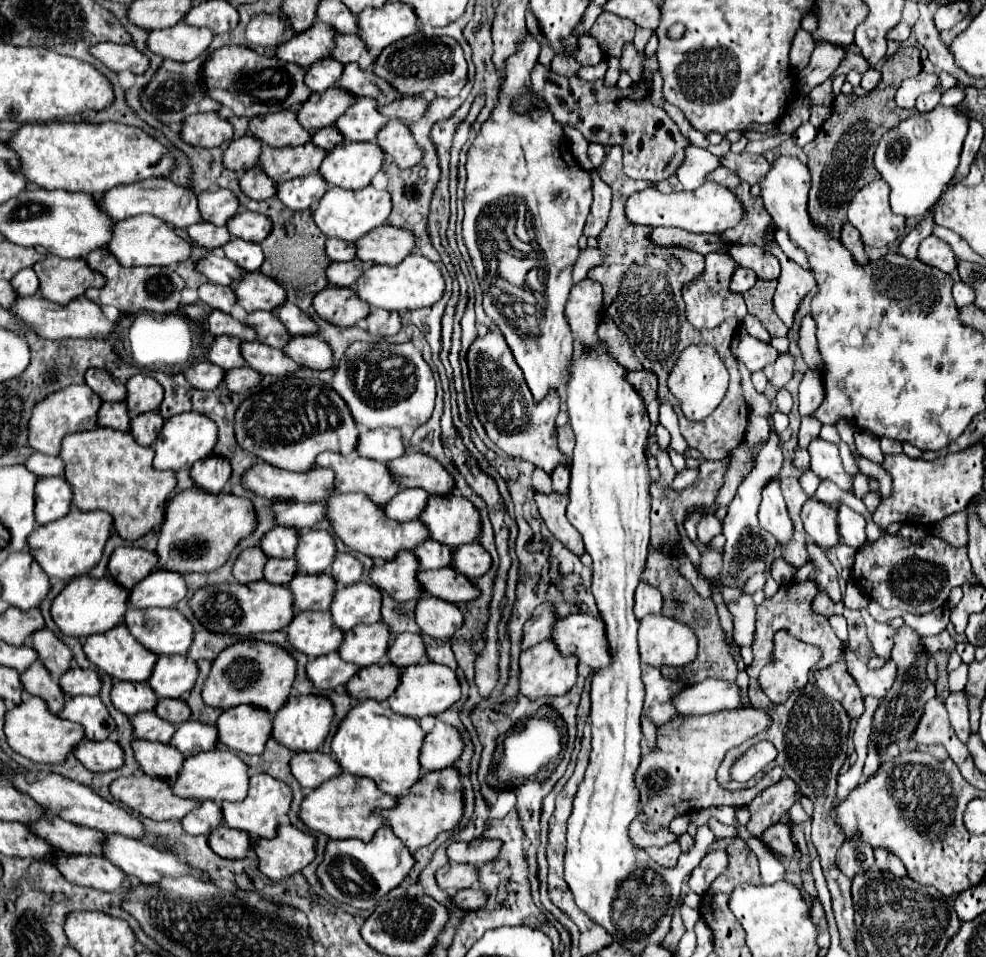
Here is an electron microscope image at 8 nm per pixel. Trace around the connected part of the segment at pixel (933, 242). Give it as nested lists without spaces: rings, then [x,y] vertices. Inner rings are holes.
[[[935,235],[923,239],[923,243],[919,245],[919,251],[917,251],[917,259],[947,275],[953,273],[957,267],[957,259],[955,259],[951,247],[945,241],[937,239]]]

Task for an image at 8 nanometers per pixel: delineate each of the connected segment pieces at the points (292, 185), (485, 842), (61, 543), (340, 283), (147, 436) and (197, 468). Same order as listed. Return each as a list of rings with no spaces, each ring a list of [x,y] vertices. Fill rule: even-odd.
[[[309,175],[307,179],[291,179],[277,185],[277,197],[291,211],[313,209],[325,191],[327,183],[321,175]]]
[[[475,839],[471,843],[449,843],[447,847],[447,857],[449,861],[455,863],[465,863],[465,865],[473,865],[473,867],[481,867],[483,863],[489,863],[491,859],[495,859],[495,855],[499,853],[499,841],[491,841],[491,839]]]
[[[71,509],[63,519],[37,527],[27,537],[27,549],[49,577],[73,579],[79,575],[87,575],[103,555],[103,547],[105,541],[109,539],[111,523],[113,517],[107,511],[83,513],[79,509]]]
[[[357,259],[345,261],[345,263],[331,263],[327,267],[327,281],[335,287],[351,287],[355,285],[361,269],[371,267],[373,263],[361,263]]]
[[[155,411],[155,413],[137,415],[135,419],[131,419],[131,429],[129,431],[139,445],[153,445],[161,427],[163,427],[163,419]]]
[[[211,455],[211,457],[201,459],[199,463],[195,463],[191,467],[193,483],[199,489],[203,489],[207,493],[213,493],[213,495],[223,491],[223,487],[229,481],[229,477],[231,477],[231,465],[223,457]]]

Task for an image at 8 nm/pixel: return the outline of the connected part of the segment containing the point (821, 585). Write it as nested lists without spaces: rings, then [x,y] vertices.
[[[807,539],[805,549],[807,549],[809,557],[811,557],[811,563],[815,565],[815,579],[813,581],[815,581],[817,589],[825,591],[831,597],[833,603],[839,603],[841,601],[841,591],[839,591],[835,567],[829,563],[827,555],[811,539]]]

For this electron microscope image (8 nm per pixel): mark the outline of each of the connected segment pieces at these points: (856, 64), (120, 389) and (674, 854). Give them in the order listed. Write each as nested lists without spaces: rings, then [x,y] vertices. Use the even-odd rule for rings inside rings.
[[[851,49],[845,53],[845,57],[841,59],[841,63],[839,63],[839,67],[835,69],[835,73],[831,75],[831,79],[837,79],[839,75],[845,75],[845,73],[849,73],[849,71],[859,71],[859,73],[865,73],[869,67],[867,67],[867,61],[863,59],[863,55],[859,55],[859,53],[853,53]]]
[[[89,369],[85,373],[85,383],[95,391],[95,395],[99,395],[101,401],[123,401],[127,395],[125,385],[103,369]]]
[[[673,841],[673,843],[665,845],[665,847],[649,847],[649,849],[647,849],[647,855],[649,855],[651,859],[655,859],[655,863],[659,863],[659,865],[663,865],[663,867],[675,867],[677,857],[681,855],[681,849],[679,849],[679,845]]]

